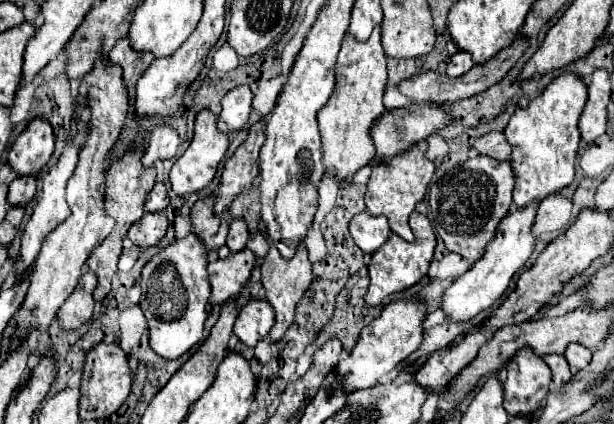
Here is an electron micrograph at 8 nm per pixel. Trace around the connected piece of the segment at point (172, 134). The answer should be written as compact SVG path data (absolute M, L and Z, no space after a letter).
M159 124L151 132L151 140L147 146L147 152L143 156L145 166L153 166L157 160L173 158L179 146L179 134L169 124Z

